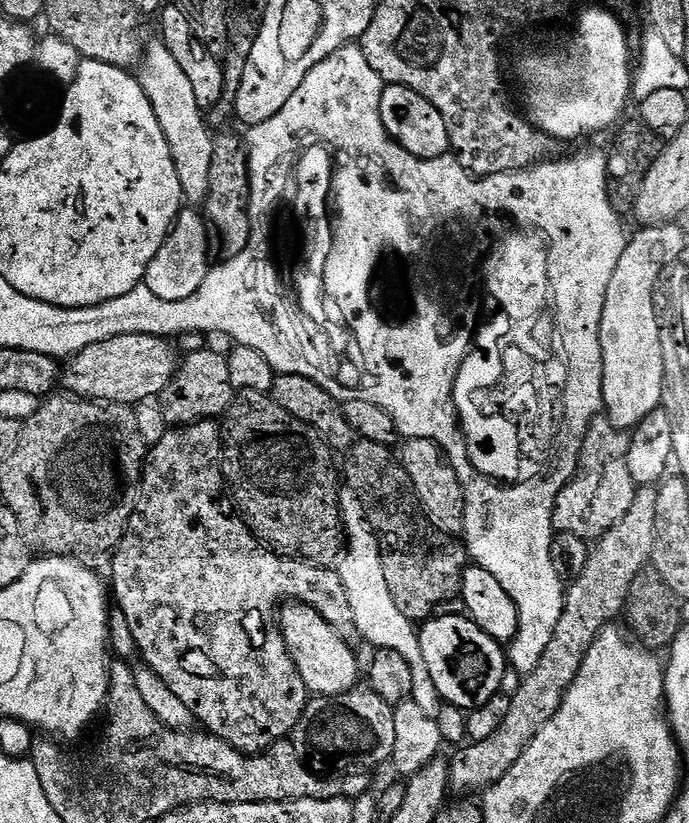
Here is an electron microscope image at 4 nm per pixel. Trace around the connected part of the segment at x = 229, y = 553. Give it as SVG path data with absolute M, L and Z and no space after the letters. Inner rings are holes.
M199 420L193 424L185 424L183 426L169 427L168 432L162 438L162 442L151 445L148 453L147 461L144 465L144 476L140 480L140 496L136 500L136 512L130 518L128 529L124 531L124 536L120 540L120 545L116 547L114 555L110 560L110 569L112 568L112 584L110 580L110 592L114 597L115 607L122 611L126 616L126 623L130 626L130 633L133 634L134 642L136 643L139 655L142 657L143 663L154 670L154 674L158 674L158 678L162 678L162 682L166 682L166 686L170 686L170 690L174 690L174 694L178 694L178 698L182 698L182 702L186 702L186 706L190 706L190 710L196 715L197 721L201 725L205 724L207 731L211 733L215 739L224 740L231 748L237 748L238 751L245 754L263 754L268 751L274 744L279 744L285 738L291 737L292 731L298 726L298 722L302 718L302 714L306 710L310 699L310 693L306 682L302 682L302 674L298 674L298 666L294 666L294 662L290 658L290 654L286 650L286 642L280 633L280 626L278 623L278 609L285 602L295 602L298 604L309 604L314 610L318 610L318 614L322 614L322 618L326 618L326 622L330 622L334 626L334 630L338 630L338 634L342 634L342 638L346 641L352 642L357 639L358 633L356 631L356 623L354 622L354 610L350 608L350 598L346 598L346 586L342 586L342 578L339 571L333 570L328 566L321 566L319 564L309 564L303 560L297 560L290 556L285 556L271 548L259 540L252 531L249 530L248 525L244 523L239 515L224 512L224 508L220 505L220 491L225 491L226 481L224 478L224 465L222 463L222 428L216 420Z

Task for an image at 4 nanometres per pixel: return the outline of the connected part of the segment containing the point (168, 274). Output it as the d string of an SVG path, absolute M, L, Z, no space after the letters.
M185 207L176 217L158 254L154 254L143 284L152 293L158 294L158 298L166 298L166 302L178 302L182 298L190 298L190 294L194 294L194 290L202 286L210 267L208 236L210 240L210 228L205 217L195 207Z

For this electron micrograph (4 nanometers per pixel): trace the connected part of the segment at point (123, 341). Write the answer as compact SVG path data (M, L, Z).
M126 334L86 346L86 350L67 361L68 368L66 364L62 372L63 387L68 387L67 391L73 397L102 400L106 404L135 406L143 400L159 397L178 367L177 349L172 349L168 344L171 343L163 336Z

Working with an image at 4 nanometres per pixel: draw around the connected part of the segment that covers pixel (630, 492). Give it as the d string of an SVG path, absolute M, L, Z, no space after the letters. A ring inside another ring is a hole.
M597 415L588 425L588 437L582 445L581 461L572 481L558 494L554 506L553 526L556 532L574 534L578 538L595 542L622 518L634 503L638 485L630 478L630 466L626 462L629 433L616 428L607 415Z

